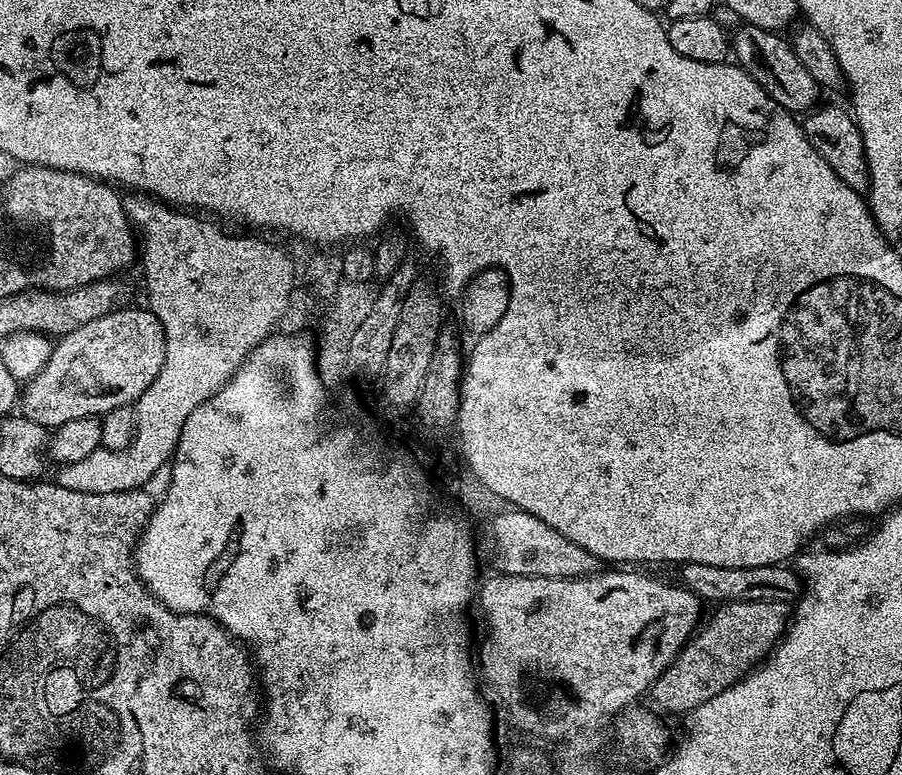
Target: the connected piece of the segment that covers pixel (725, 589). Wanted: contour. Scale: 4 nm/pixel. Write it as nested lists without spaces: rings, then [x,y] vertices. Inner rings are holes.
[[[702,562],[679,565],[678,583],[681,588],[690,590],[701,601],[716,600],[715,602],[731,602],[733,600],[783,600],[792,602],[802,591],[802,577],[795,567],[787,563],[771,564],[770,566],[750,566],[735,568],[734,566],[706,566]]]

